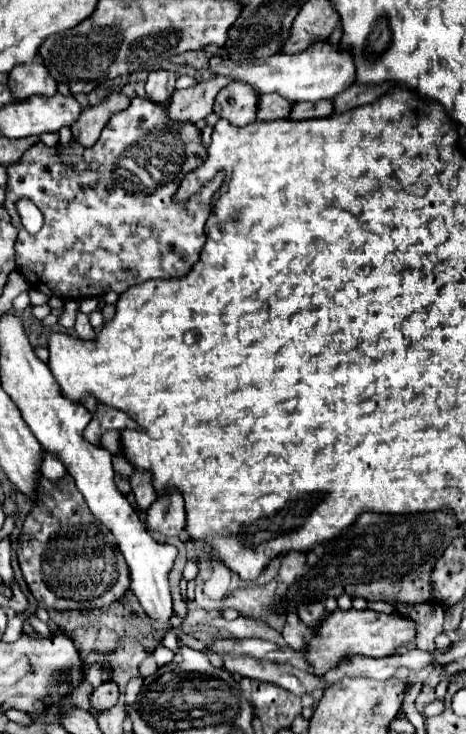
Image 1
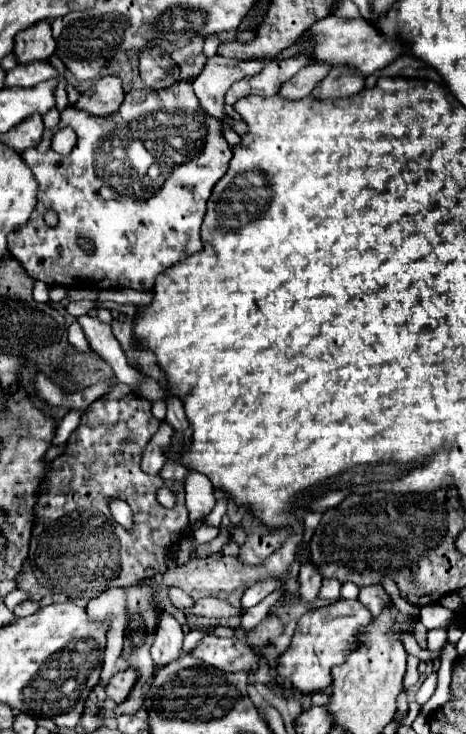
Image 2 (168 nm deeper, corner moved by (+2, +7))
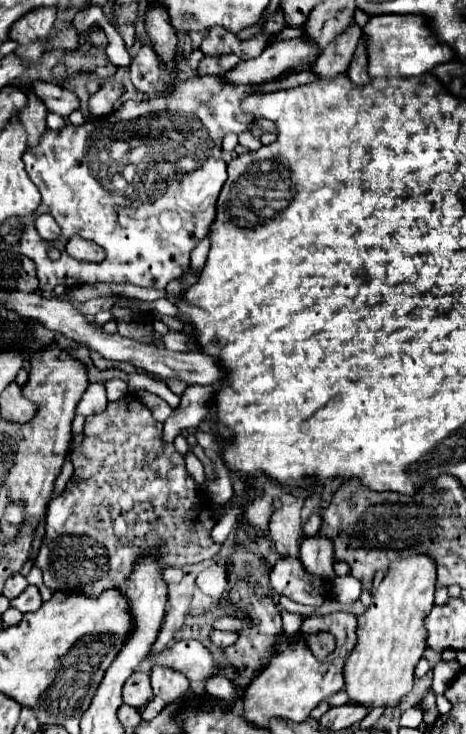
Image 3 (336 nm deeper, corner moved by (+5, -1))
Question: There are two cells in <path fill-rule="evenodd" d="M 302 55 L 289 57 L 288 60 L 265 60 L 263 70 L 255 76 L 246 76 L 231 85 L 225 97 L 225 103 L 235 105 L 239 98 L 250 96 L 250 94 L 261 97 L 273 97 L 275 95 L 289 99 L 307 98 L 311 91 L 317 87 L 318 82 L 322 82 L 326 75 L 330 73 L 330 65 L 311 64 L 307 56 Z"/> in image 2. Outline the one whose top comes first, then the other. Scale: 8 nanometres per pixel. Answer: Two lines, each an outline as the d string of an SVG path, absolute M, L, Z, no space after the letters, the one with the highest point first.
M302 55L289 57L288 60L265 60L260 74L246 76L231 85L225 97L225 103L235 105L239 98L250 96L250 94L261 97L278 95L285 82L309 63L307 56L301 57Z
M307 63L302 70L280 88L279 96L289 99L307 98L311 91L330 73L330 65Z

